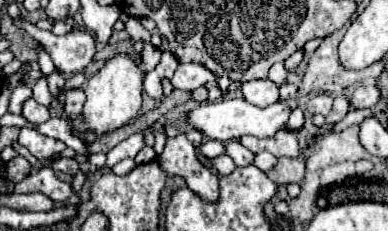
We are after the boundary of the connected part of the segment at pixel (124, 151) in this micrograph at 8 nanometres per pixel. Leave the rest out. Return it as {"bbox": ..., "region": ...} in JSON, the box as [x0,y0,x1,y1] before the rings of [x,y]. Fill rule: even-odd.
{"bbox":[105,134,143,170],"region":[[[133,134],[133,136],[129,136],[127,140],[119,142],[115,148],[111,148],[111,150],[107,152],[105,168],[111,170],[117,162],[121,162],[121,160],[125,160],[125,158],[135,158],[141,148],[143,148],[143,134]]]}

